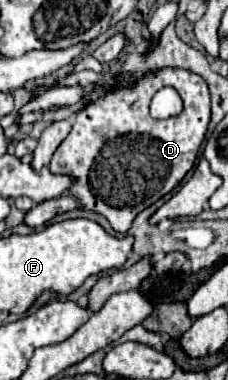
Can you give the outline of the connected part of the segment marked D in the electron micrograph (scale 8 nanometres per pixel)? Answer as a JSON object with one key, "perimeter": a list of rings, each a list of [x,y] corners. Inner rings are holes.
{"perimeter":[[[161,68],[157,72],[141,76],[131,86],[119,86],[113,92],[107,92],[105,96],[101,96],[95,102],[89,102],[81,112],[77,112],[75,124],[69,136],[61,142],[61,146],[53,154],[49,168],[53,174],[69,174],[77,178],[69,194],[73,194],[79,200],[81,208],[103,214],[113,226],[113,230],[125,234],[139,212],[143,212],[147,206],[151,206],[167,192],[171,192],[193,168],[199,144],[207,132],[209,116],[211,116],[211,94],[205,80],[183,68]],[[163,86],[171,86],[179,92],[179,96],[183,98],[183,112],[167,120],[155,120],[149,114],[149,102],[153,94]]]}

